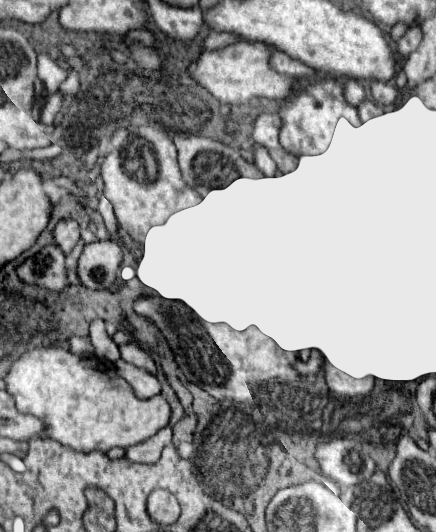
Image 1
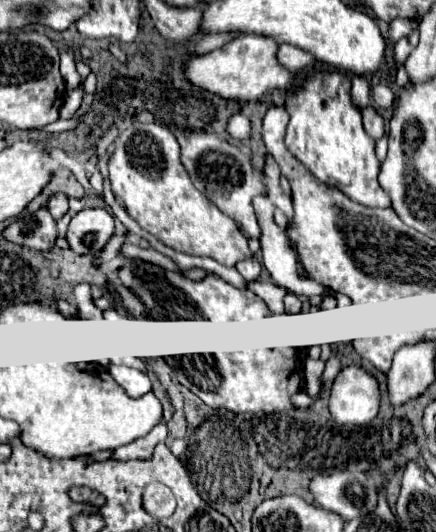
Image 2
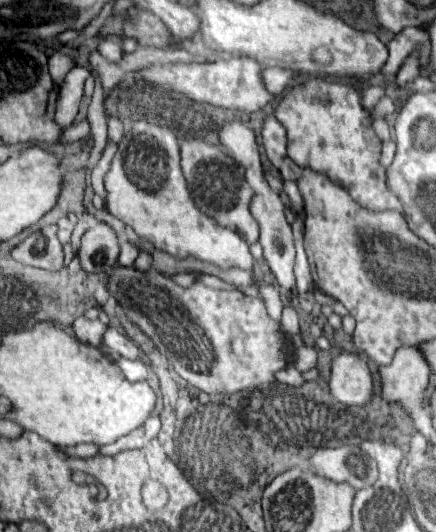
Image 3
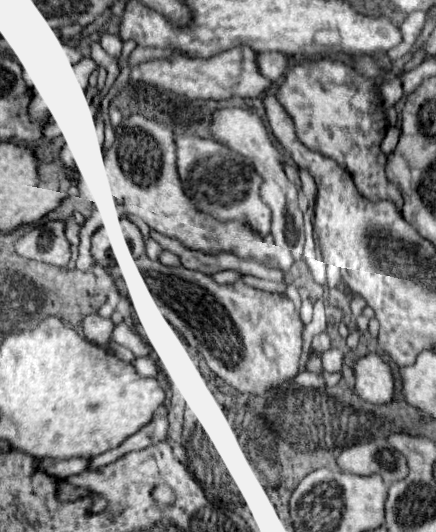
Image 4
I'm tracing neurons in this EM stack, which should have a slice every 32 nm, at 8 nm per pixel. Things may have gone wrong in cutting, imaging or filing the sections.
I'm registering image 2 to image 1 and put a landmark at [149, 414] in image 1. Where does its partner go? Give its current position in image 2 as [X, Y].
[142, 412]

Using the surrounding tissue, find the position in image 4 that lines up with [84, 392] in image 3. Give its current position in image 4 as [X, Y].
[86, 397]

